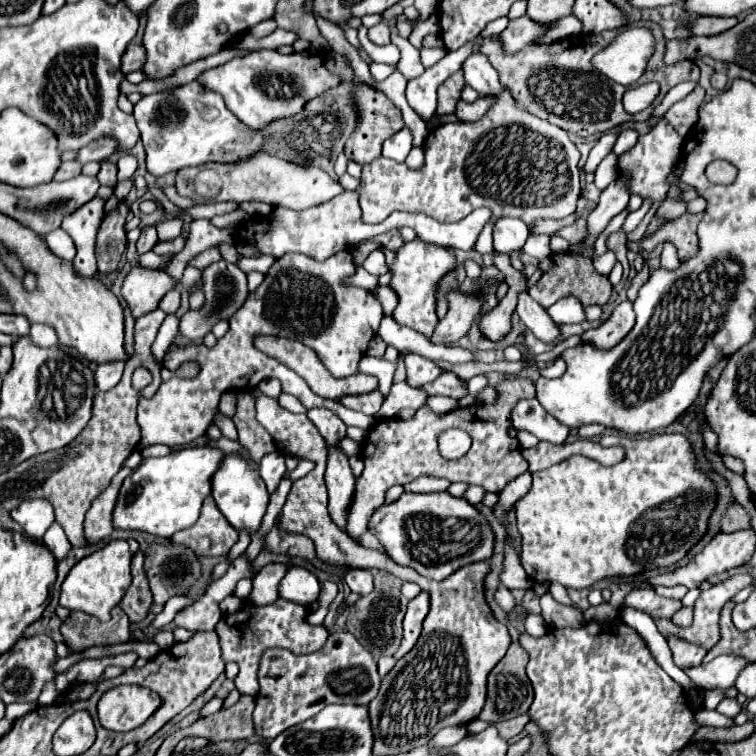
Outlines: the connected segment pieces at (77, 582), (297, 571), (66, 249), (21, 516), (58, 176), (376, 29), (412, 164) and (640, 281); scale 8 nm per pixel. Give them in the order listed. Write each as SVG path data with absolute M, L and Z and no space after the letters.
M111 540L107 546L95 550L93 554L85 556L77 562L71 572L67 574L61 586L61 606L69 610L81 610L87 614L97 616L99 620L107 620L111 616L113 606L123 600L123 594L131 586L131 552L125 540Z
M289 566L279 584L279 596L297 604L313 604L319 596L317 576L305 566Z
M61 228L55 232L49 232L45 236L45 242L49 242L49 250L63 258L63 260L73 260L75 256L75 246L71 244L71 236L67 236L67 232L63 232Z
M25 500L19 504L19 508L15 508L15 512L11 512L11 518L19 522L29 536L35 536L39 540L55 520L53 508L47 500Z
M63 162L59 168L57 168L57 172L55 172L55 176L53 176L53 180L69 180L69 178L75 178L75 176L79 176L81 174L81 164L79 162Z
M383 22L383 24L377 24L377 26L373 26L371 30L369 30L369 38L371 38L371 42L375 42L375 44L389 44L391 40L389 40L389 28L387 28L387 24Z
M413 148L413 150L409 152L407 160L405 160L405 164L407 164L411 170L423 168L423 166L425 166L423 162L425 162L425 156L423 156L423 150L421 150L421 148Z
M644 260L642 270L632 279L631 288L627 291L627 296L629 296L629 300L631 300L631 302L635 302L635 298L637 298L640 288L645 284L645 282L647 282L650 274L651 271L647 264L647 260Z

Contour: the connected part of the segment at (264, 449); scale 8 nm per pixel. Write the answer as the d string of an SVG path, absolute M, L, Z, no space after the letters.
M249 392L237 394L237 408L233 421L238 432L238 441L249 450L253 460L261 462L265 454L277 450L269 432L255 418L255 400Z

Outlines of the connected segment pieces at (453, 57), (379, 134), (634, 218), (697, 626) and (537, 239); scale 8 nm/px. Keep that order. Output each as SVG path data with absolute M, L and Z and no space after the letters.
M477 42L467 44L465 48L459 48L455 52L447 52L443 60L439 60L435 66L427 68L419 78L409 80L405 96L409 106L419 114L423 122L429 122L435 116L437 110L437 88L461 68L463 60L467 58L467 52L473 52L477 48Z
M357 82L353 86L351 104L359 104L359 120L357 120L357 126L355 126L353 134L349 136L349 140L345 144L345 154L353 162L367 164L369 160L375 160L375 158L381 156L383 140L387 140L389 136L399 132L405 126L405 122L403 122L401 110L381 90L377 90L373 86L367 86L363 82Z
M643 202L643 206L641 206L637 212L631 212L631 214L625 218L625 222L623 222L623 226L621 226L621 232L623 232L623 234L633 232L633 230L637 228L637 224L643 220L643 216L647 214L647 210L649 210L649 204Z
M737 572L735 576L729 576L727 580L719 582L719 584L713 584L709 590L701 592L699 600L695 602L695 618L693 618L693 624L691 626L677 626L671 618L653 618L653 622L657 624L659 632L669 638L669 636L677 636L679 640L685 640L685 642L691 642L691 644L697 644L705 650L711 650L719 640L721 640L721 628L719 628L719 618L721 618L721 608L739 592L743 590L745 586L753 584L753 578L749 574L743 574L743 572Z
M531 235L523 248L523 252L527 252L527 254L536 257L538 260L542 260L551 254L549 242L550 236Z

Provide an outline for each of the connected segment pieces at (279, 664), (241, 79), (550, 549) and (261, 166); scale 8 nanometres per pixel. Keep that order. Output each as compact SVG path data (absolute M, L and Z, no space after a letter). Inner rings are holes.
M347 630L333 632L321 650L307 656L293 654L287 648L267 648L257 676L261 690L255 698L253 722L255 734L265 740L273 740L289 726L309 720L327 704L369 704L381 682L375 658Z
M259 50L249 52L243 58L233 58L217 68L211 68L195 78L201 86L211 88L221 94L225 106L249 128L259 130L275 118L291 116L301 112L307 100L323 94L327 88L339 84L339 78L325 70L325 56L311 52L309 56L301 54L279 54L277 50Z
M655 434L649 438L631 438L631 436L601 436L601 446L621 446L625 448L625 458L615 464L615 466L603 466L601 462L575 454L567 460L561 460L557 464L553 464L547 470L539 470L533 474L533 486L531 490L515 502L515 520L517 520L517 530L521 534L521 564L527 572L527 576L533 582L559 582L565 588L587 588L603 578L613 576L633 576L643 572L643 570L651 570L651 568L663 568L663 566L673 566L677 564L687 552L689 548L699 540L699 518L701 518L701 536L707 530L707 518L715 508L715 486L711 484L711 480L697 470L695 464L695 456L691 452L691 446L687 442L687 438L683 434Z
M251 154L243 160L231 162L231 164L221 164L221 162L209 162L203 166L195 166L195 168L183 168L177 174L177 192L181 196L187 196L191 200L195 200L197 204L205 204L205 202L225 202L225 200L235 200L235 202L249 202L249 200L257 200L257 202L267 202L267 204L277 204L277 206L285 206L285 208L293 208L293 210L305 210L317 204L323 204L327 200L331 200L333 196L341 194L343 188L341 184L333 182L321 168L309 166L309 168L301 168L297 164L287 164L287 160L279 160L277 156L269 156L269 154ZM201 170L215 170L221 176L221 190L217 196L213 198L205 198L199 196L195 190L195 176Z

